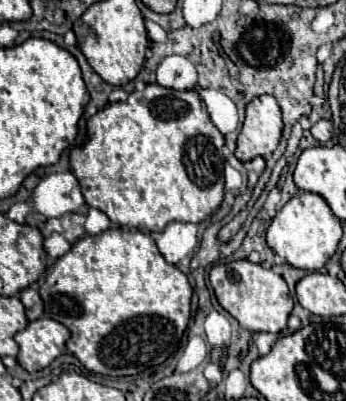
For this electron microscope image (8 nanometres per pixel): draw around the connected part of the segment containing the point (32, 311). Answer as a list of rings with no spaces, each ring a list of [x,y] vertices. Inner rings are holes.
[[[26,288],[20,292],[20,302],[24,304],[26,308],[26,318],[28,320],[38,320],[44,316],[44,306],[42,306],[42,300],[38,296],[38,292],[34,288]]]

